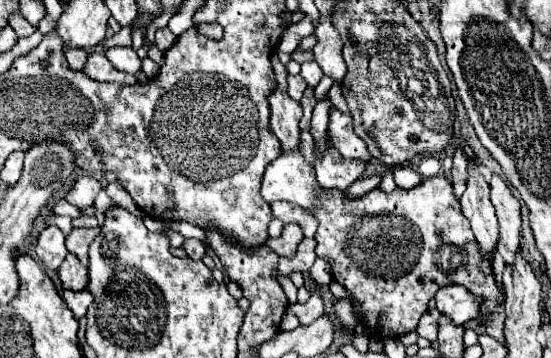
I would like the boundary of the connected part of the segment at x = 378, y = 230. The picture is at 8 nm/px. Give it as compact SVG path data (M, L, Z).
M295 149L295 153L283 153L267 167L261 195L267 203L289 201L299 205L307 213L313 213L313 217L319 221L315 233L315 241L317 241L315 253L317 257L323 257L331 265L333 279L341 283L353 297L361 321L369 329L367 335L369 339L375 341L399 339L401 335L415 331L421 315L427 311L429 299L433 299L437 289L441 289L443 285L457 283L467 287L473 295L483 297L485 303L483 303L483 311L479 313L479 319L483 323L499 303L497 297L501 295L501 291L493 277L491 265L481 257L469 219L461 213L459 201L453 195L453 187L445 177L423 179L417 187L409 191L397 187L395 191L385 193L377 187L361 197L349 197L345 191L321 189L315 179L313 167L301 157L301 151Z

